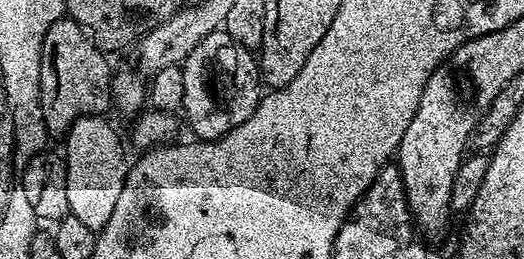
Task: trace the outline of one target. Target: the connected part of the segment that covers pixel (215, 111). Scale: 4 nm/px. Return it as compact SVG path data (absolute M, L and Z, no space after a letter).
M219 30L208 34L192 54L180 66L184 74L184 102L181 111L186 112L186 120L190 123L190 128L195 132L199 141L218 140L222 136L227 136L231 128L240 126L256 110L260 99L258 84L260 88L260 64L255 53L251 49L240 46L224 30Z

